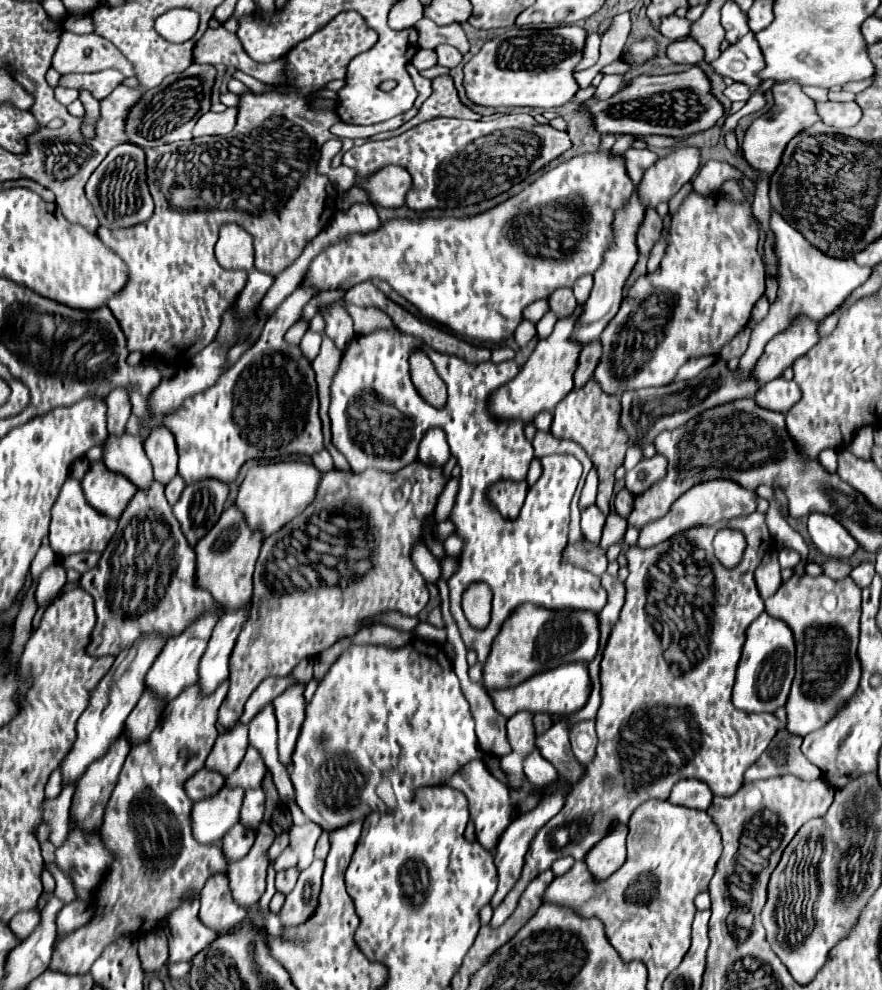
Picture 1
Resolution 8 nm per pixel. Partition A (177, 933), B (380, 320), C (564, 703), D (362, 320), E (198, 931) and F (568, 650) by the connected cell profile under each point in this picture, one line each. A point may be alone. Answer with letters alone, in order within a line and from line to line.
A E
B D
C
F

